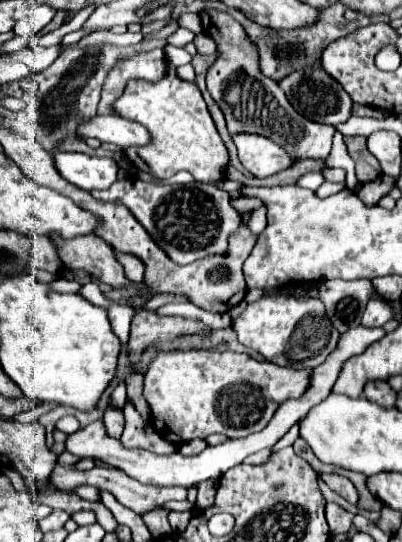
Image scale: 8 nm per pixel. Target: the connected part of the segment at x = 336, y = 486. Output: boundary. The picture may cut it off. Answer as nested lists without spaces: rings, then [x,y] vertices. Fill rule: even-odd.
[[[322,475],[322,479],[324,479],[324,483],[332,489],[332,491],[336,491],[338,495],[342,495],[346,501],[350,501],[350,503],[358,503],[358,499],[360,499],[360,495],[358,495],[358,491],[356,491],[356,487],[354,487],[354,483],[350,481],[350,479],[346,479],[346,477],[342,477],[342,475]]]

